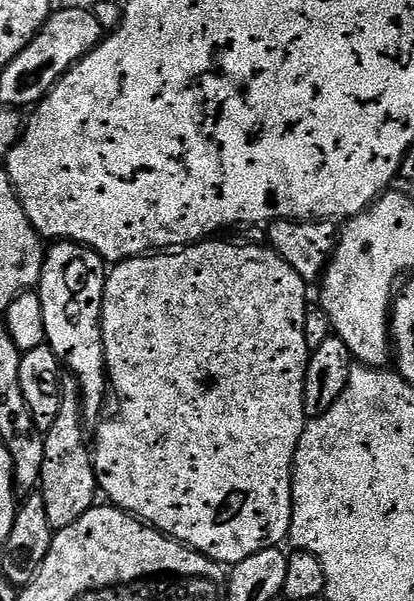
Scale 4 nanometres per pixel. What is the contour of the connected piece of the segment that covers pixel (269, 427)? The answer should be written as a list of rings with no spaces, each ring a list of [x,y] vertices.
[[[230,240],[225,246],[197,246],[197,250],[189,250],[189,254],[181,254],[181,258],[149,258],[149,262],[124,262],[116,263],[108,271],[105,279],[105,291],[103,292],[103,308],[101,309],[101,331],[103,332],[103,348],[105,349],[105,368],[107,377],[111,383],[112,393],[117,393],[117,418],[110,422],[105,422],[97,430],[97,446],[92,447],[93,467],[97,473],[97,485],[100,493],[105,494],[112,505],[143,522],[154,526],[156,530],[161,530],[167,537],[175,539],[176,542],[183,542],[191,549],[197,550],[200,554],[205,554],[211,560],[222,564],[236,564],[247,560],[247,556],[255,556],[264,550],[272,550],[282,545],[289,536],[289,529],[293,523],[293,461],[299,440],[305,431],[307,415],[305,413],[305,373],[311,353],[311,341],[305,335],[305,305],[309,298],[305,295],[307,283],[304,278],[283,260],[276,250],[265,246],[237,246],[237,242]]]

